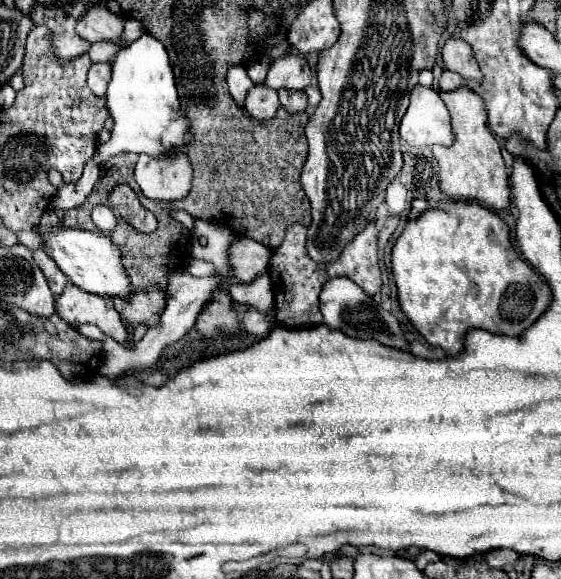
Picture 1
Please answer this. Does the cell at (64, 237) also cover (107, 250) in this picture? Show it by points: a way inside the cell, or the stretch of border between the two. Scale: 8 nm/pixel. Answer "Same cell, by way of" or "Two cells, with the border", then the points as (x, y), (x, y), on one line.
Same cell, by way of (86, 243)

